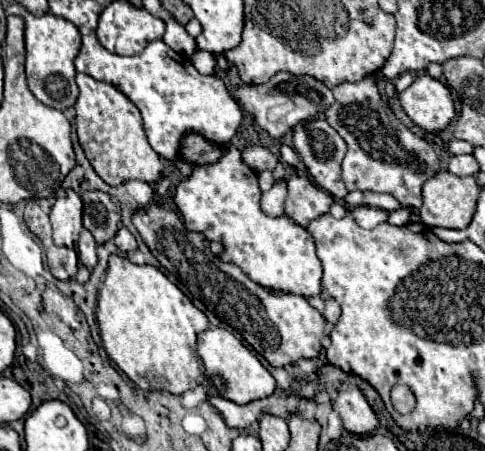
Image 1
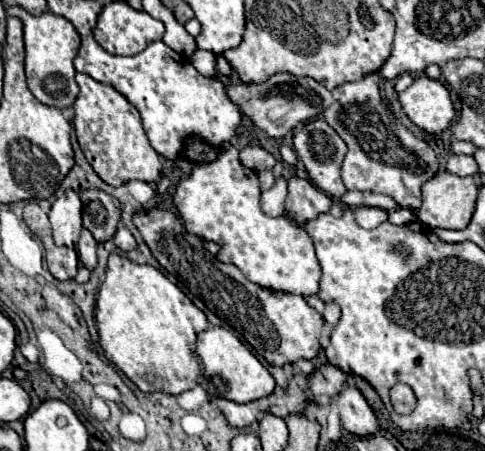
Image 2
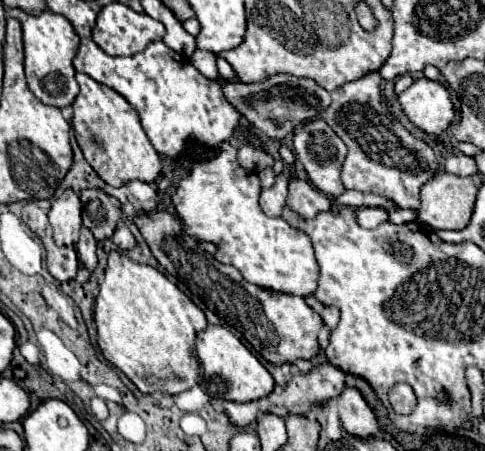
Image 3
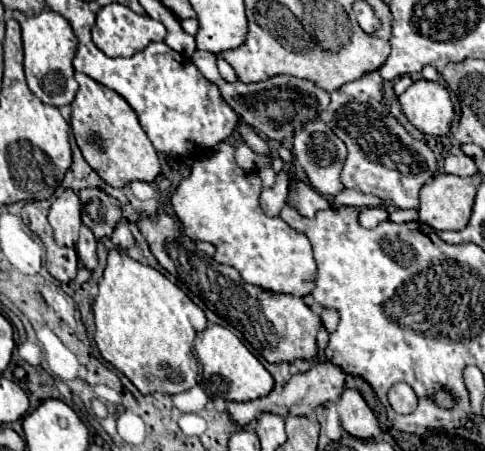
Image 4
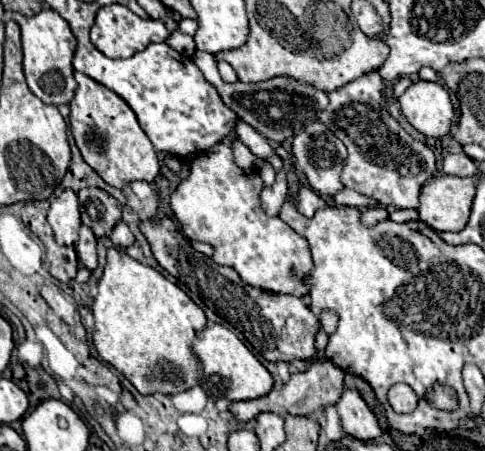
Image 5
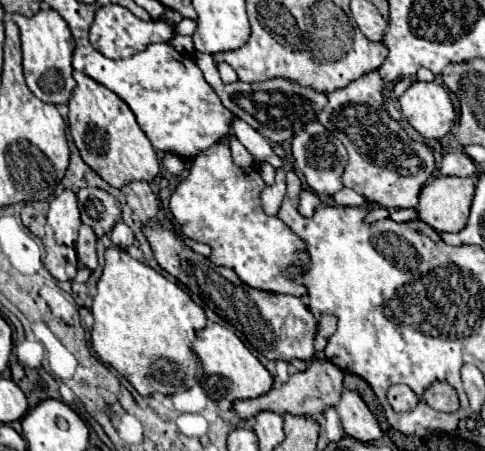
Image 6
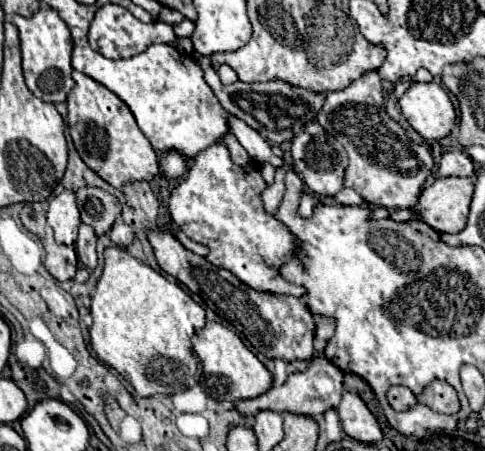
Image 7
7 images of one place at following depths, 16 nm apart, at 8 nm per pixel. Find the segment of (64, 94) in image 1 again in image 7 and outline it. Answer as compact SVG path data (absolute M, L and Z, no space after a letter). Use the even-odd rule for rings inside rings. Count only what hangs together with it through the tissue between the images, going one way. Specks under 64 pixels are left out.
M40 8L34 16L24 18L20 14L12 14L10 20L20 30L22 42L22 70L26 78L26 86L34 96L44 102L58 104L66 102L70 90L76 86L72 78L72 34L64 20L60 20L58 12L52 8Z

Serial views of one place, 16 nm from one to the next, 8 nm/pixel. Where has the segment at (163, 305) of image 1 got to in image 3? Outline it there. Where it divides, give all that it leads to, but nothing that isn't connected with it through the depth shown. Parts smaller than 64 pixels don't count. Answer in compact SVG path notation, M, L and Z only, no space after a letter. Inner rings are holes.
M110 252L106 274L96 296L94 320L102 354L122 370L140 392L180 394L202 380L194 340L196 334L208 326L208 320L160 270L138 264L126 254Z

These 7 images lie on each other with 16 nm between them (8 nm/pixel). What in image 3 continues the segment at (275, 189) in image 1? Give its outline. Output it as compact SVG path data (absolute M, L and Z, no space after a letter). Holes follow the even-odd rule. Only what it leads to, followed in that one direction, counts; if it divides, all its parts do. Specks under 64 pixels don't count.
M280 174L280 176L276 176L274 186L264 190L260 196L260 206L262 206L264 214L280 216L280 212L284 210L286 194L288 194L288 178L284 174Z

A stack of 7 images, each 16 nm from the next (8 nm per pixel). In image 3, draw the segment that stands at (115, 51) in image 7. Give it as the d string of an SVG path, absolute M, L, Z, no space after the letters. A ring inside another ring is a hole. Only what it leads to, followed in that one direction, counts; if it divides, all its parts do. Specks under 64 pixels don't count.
M112 2L112 4L104 6L102 12L98 14L98 22L92 30L96 44L110 56L134 56L134 54L142 52L150 42L162 40L164 32L166 32L164 24L160 20L154 20L146 12L134 12L128 4L120 4L120 2Z

